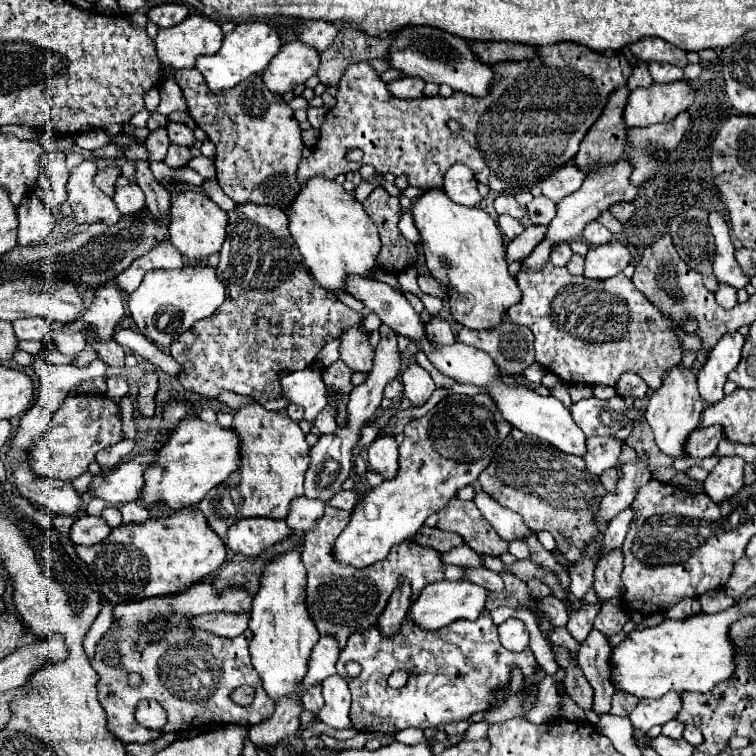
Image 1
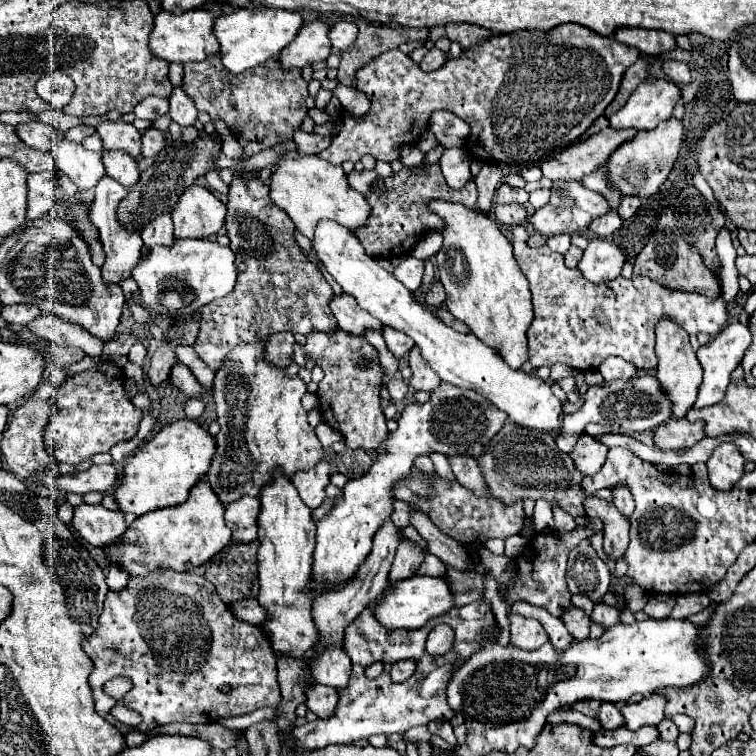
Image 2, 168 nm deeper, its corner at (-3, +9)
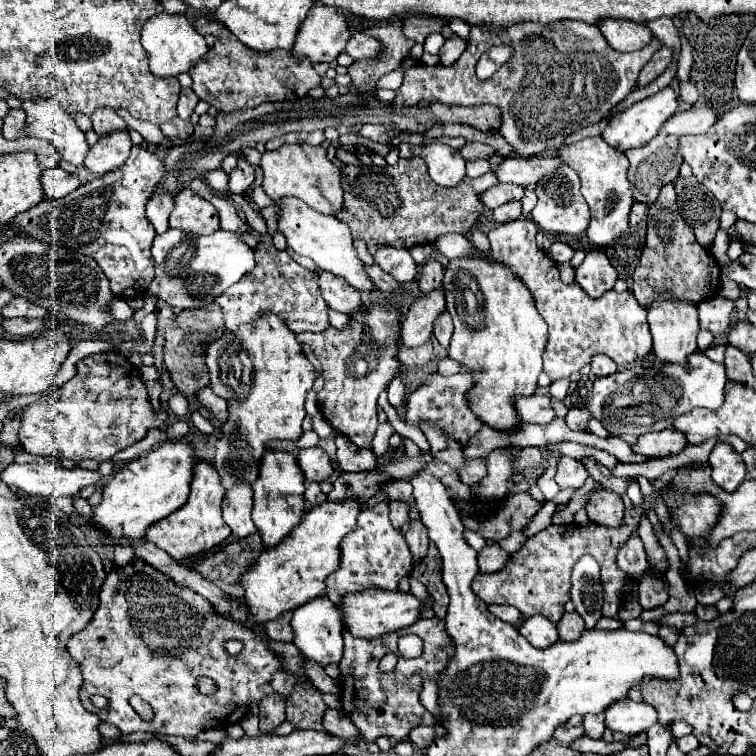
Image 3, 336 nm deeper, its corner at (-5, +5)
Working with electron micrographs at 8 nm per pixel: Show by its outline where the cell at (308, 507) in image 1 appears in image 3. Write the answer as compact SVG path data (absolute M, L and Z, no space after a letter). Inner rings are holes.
M313 447L313 449L301 449L297 455L299 467L305 475L305 483L321 483L329 477L333 477L335 469L333 463L329 459L329 455L321 449L321 447Z

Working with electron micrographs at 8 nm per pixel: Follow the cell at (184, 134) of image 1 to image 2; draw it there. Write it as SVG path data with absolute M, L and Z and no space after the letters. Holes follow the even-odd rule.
M181 87L173 89L173 95L169 99L169 115L175 123L179 125L193 125L197 119L197 109L195 103L191 101L191 97L187 97L187 93Z

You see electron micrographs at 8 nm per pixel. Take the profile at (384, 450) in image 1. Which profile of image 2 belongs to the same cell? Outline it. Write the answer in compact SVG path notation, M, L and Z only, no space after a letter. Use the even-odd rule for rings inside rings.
M335 329L335 333L309 333L305 353L325 371L325 377L317 389L323 421L345 437L349 449L377 449L389 435L379 403L383 371L377 349L361 337L351 337L349 333Z

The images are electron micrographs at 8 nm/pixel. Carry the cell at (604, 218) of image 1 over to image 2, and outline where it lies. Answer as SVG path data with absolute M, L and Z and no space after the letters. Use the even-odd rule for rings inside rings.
M553 181L551 187L551 197L547 201L545 207L537 209L531 217L529 223L533 225L535 231L539 231L541 235L555 235L555 233L581 233L585 231L593 219L605 215L609 211L609 203L595 191L585 189L579 181Z

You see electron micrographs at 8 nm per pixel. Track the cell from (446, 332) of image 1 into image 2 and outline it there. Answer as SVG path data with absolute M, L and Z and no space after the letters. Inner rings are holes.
M435 281L433 285L431 285L431 289L427 291L427 299L425 299L425 305L429 307L429 309L439 309L441 305L443 305L443 301L445 301L445 289L443 289L443 285L441 285L441 281Z

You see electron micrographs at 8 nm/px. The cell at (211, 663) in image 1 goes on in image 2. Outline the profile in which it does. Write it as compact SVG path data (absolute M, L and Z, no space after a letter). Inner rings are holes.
M155 569L143 577L131 577L127 587L121 591L109 589L105 609L99 617L99 627L81 645L93 661L89 687L95 699L95 711L121 733L129 733L133 727L127 727L109 715L115 699L103 691L103 685L117 675L127 677L133 685L131 691L123 695L123 703L143 717L139 725L141 731L151 731L175 721L211 723L223 717L247 715L261 707L277 707L281 703L275 653L271 653L267 637L263 637L263 631L257 625L235 619L229 607L215 593L213 583L209 583L203 575ZM223 685L229 685L231 689L223 693Z

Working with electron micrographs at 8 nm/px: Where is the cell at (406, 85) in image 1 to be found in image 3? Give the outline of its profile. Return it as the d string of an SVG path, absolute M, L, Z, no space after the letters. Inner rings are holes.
M457 35L453 39L447 39L439 51L439 65L443 65L443 67L453 65L459 59L459 55L465 51L465 47L467 47L467 43L461 41Z

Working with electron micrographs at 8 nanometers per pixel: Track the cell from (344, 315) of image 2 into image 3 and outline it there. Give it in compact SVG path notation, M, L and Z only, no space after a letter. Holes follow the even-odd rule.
M325 271L319 273L319 287L321 287L323 299L327 301L329 309L333 311L355 315L357 309L363 305L361 295L355 293L355 289L349 289L345 281L341 281L339 277L333 277L331 273L325 273Z

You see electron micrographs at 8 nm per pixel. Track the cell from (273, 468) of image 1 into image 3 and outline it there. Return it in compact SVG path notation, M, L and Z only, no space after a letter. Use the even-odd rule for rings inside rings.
M265 315L263 321L253 325L243 325L235 335L225 335L219 341L215 341L207 349L207 367L211 373L211 389L219 397L229 397L229 415L227 421L221 427L221 435L215 443L215 459L213 467L221 477L221 483L225 489L247 483L253 485L259 479L259 467L265 451L269 451L267 441L271 439L289 439L297 441L303 435L303 419L305 419L305 397L313 387L313 381L317 377L317 369L309 363L309 359L303 355L303 349L299 341L295 339L295 333L287 329L287 325L281 325L279 317Z

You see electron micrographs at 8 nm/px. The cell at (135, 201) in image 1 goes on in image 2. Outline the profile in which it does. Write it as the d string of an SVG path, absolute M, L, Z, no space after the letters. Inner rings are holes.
M103 151L103 165L107 169L107 175L111 175L115 181L119 181L125 187L133 187L139 179L137 161L129 157L129 153L123 151Z

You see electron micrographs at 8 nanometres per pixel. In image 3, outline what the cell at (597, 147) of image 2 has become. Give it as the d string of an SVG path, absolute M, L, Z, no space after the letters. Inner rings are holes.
M509 157L503 161L499 171L495 171L495 175L503 183L529 185L529 183L537 183L541 177L553 171L559 171L563 165L565 161L561 161L559 157L531 157L531 159Z

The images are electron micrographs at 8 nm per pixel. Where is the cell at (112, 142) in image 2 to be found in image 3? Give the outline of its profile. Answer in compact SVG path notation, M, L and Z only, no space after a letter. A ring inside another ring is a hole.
M97 109L97 113L93 113L91 121L93 121L93 131L99 137L105 137L105 135L109 135L113 131L127 129L125 121L117 115L115 109Z

